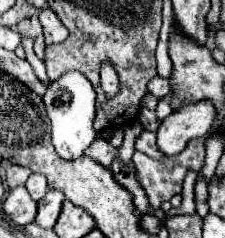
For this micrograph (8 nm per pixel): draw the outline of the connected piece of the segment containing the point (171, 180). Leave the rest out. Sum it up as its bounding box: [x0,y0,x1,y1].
[132,136,208,210]

